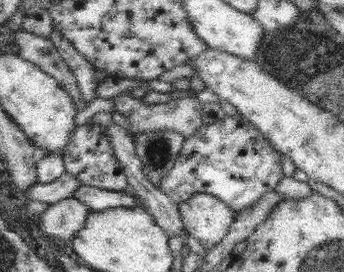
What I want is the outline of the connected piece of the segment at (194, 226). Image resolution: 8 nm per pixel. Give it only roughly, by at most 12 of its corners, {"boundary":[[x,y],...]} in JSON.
{"boundary":[[195,194],[179,210],[187,234],[212,249],[236,211],[213,194]]}

